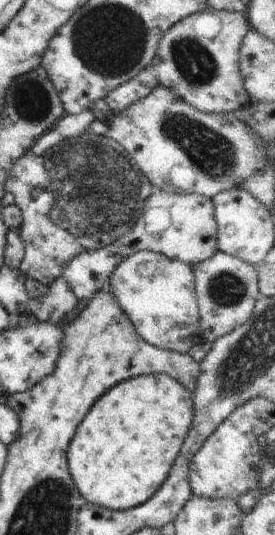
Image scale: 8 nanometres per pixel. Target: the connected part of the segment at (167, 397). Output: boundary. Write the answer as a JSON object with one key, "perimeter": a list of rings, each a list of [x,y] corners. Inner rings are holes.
{"perimeter":[[[144,374],[111,387],[78,425],[67,451],[69,470],[86,502],[127,510],[150,500],[166,481],[190,431],[194,402],[177,379]]]}

